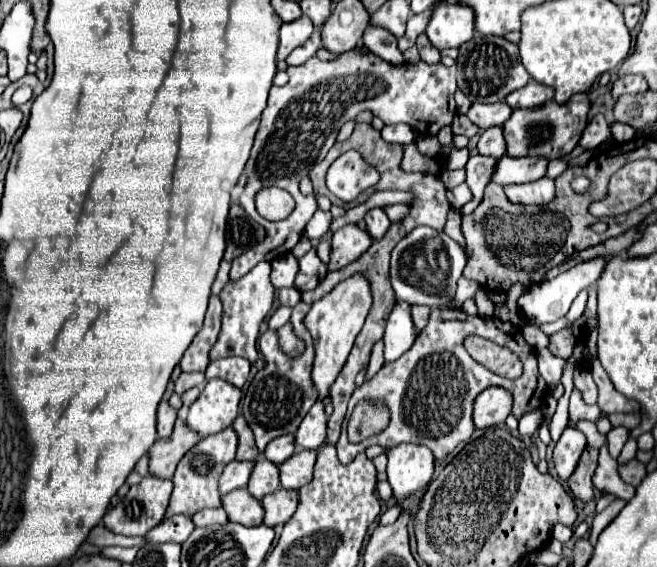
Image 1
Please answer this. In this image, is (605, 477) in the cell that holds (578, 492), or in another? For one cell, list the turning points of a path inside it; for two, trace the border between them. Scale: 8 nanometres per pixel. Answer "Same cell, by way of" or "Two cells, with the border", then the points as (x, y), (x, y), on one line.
Two cells, with the border (598, 493), (597, 490), (594, 488), (592, 478), (594, 477), (595, 469), (598, 467), (598, 458), (600, 450)

